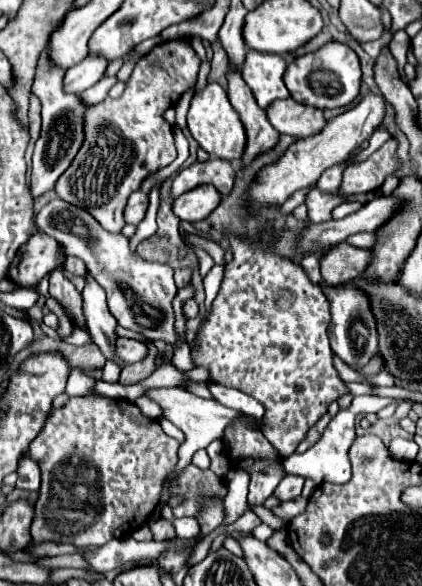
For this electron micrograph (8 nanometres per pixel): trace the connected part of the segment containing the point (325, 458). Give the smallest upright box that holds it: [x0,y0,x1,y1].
[281,396,393,484]

